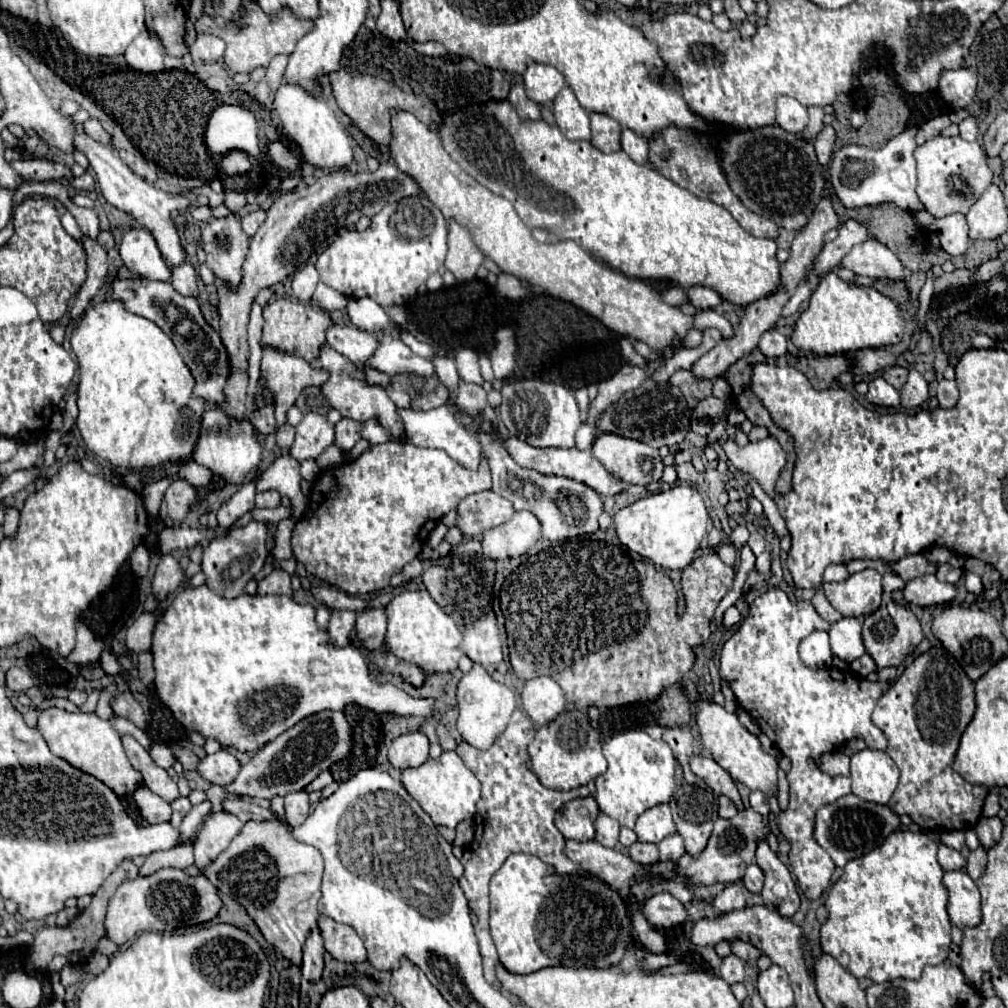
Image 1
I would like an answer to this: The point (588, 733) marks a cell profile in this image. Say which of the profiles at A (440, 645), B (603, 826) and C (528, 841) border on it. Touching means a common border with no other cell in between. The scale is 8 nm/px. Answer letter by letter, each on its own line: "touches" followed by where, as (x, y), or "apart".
A: apart
B: apart
C: touches (537, 777)

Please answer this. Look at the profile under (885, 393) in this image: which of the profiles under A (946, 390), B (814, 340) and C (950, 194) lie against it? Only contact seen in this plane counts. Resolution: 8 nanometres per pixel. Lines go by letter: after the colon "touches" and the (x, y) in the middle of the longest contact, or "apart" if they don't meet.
A: apart
B: apart
C: apart

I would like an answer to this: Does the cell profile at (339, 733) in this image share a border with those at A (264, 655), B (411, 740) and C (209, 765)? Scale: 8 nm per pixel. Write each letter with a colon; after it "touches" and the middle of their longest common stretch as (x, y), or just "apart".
A: touches (295, 724)
B: apart
C: touches (235, 777)

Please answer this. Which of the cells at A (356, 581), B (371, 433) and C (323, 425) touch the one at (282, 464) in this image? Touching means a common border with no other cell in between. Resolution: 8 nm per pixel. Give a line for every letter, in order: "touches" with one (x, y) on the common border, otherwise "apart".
A: touches (306, 510)
B: apart
C: touches (293, 458)

